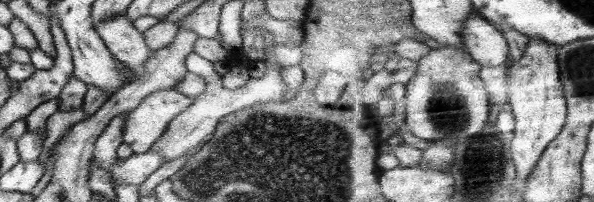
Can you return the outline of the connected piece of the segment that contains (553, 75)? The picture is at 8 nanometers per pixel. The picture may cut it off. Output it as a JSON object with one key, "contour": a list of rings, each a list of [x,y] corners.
{"contour":[[[529,37],[525,55],[510,66],[509,83],[511,83],[511,105],[516,113],[516,131],[515,138],[510,145],[512,157],[517,167],[517,180],[519,184],[526,183],[536,171],[537,164],[540,163],[547,148],[560,136],[568,124],[568,98],[566,97],[561,66],[560,66],[560,48],[559,44],[548,42],[543,38]]]}

